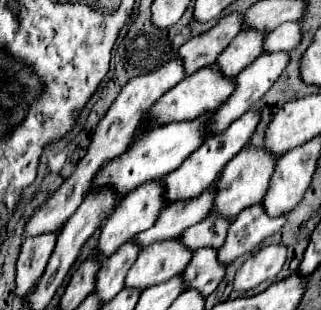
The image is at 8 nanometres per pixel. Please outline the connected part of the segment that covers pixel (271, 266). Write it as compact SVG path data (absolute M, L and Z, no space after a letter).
M266 245L252 257L244 261L244 265L236 271L234 289L238 293L246 293L248 289L258 287L266 279L274 279L286 261L284 245Z

